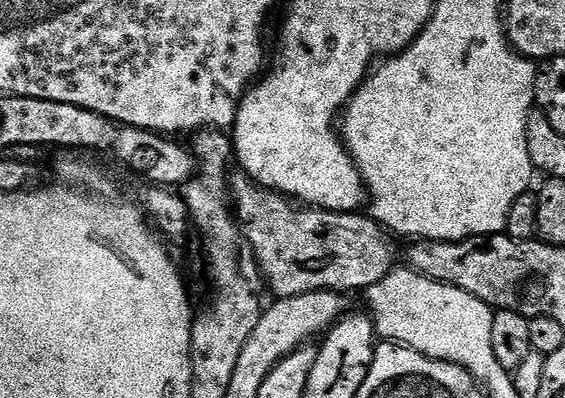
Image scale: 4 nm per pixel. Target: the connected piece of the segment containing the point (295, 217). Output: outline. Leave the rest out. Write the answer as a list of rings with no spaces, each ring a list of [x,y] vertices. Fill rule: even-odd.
[[[236,172],[230,178],[230,198],[234,203],[234,213],[240,230],[252,246],[260,272],[264,276],[267,289],[273,290],[276,298],[293,298],[310,292],[334,290],[368,291],[391,273],[397,265],[396,246],[392,243],[393,235],[382,223],[364,212],[334,212],[305,208],[287,197],[264,189],[252,181],[247,174]]]

